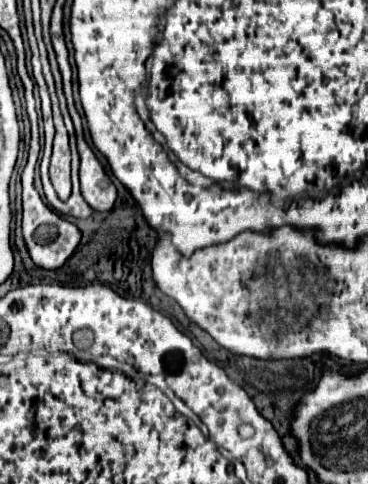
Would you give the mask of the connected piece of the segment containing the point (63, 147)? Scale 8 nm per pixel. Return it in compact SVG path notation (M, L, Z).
M54 117L54 125L56 125L56 137L50 163L50 181L58 197L66 201L70 197L70 145L62 117Z

